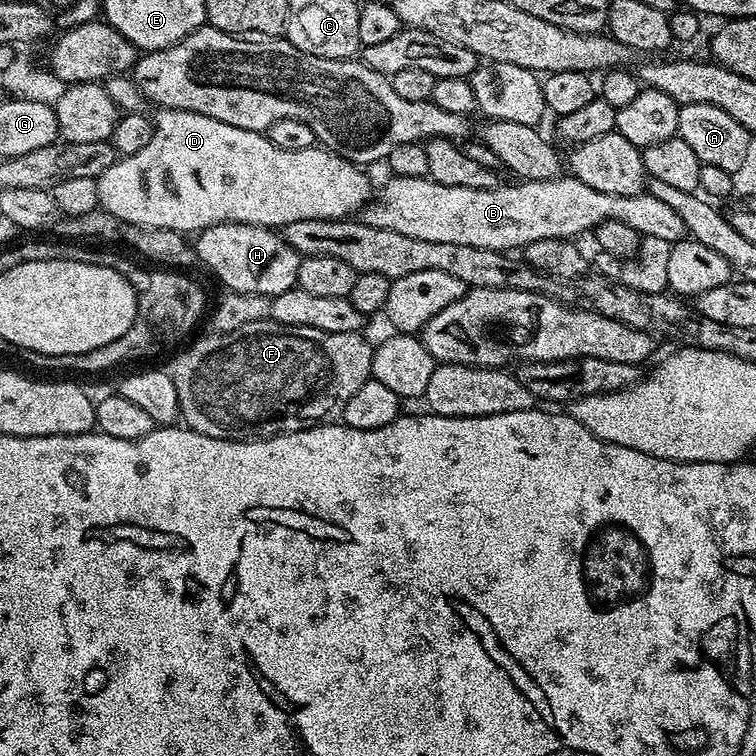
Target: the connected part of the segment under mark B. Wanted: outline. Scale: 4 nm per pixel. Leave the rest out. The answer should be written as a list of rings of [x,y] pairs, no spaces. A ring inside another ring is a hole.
[[[561,174],[557,180],[525,180],[512,182],[495,188],[471,188],[470,186],[442,186],[430,178],[402,178],[392,176],[380,188],[380,193],[373,195],[362,209],[365,224],[386,230],[398,230],[410,238],[426,238],[426,242],[458,242],[458,246],[486,246],[490,250],[507,253],[509,250],[522,250],[535,240],[572,240],[583,232],[591,233],[602,222],[617,220],[626,226],[634,226],[641,237],[652,240],[665,240],[671,246],[678,240],[685,239],[686,231],[682,218],[678,218],[666,202],[658,202],[650,194],[639,196],[619,196],[602,194],[594,186],[576,179],[571,174]]]

